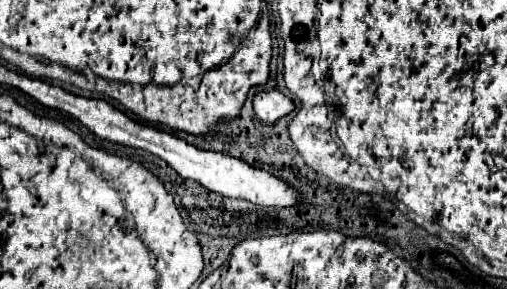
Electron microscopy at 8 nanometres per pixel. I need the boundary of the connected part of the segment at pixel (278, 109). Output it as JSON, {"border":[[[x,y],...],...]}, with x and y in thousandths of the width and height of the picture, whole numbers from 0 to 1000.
{"border":[[[546,311],[507,318],[499,339],[499,367],[503,367],[503,394],[515,408],[515,422],[527,422],[527,429],[538,429],[542,415],[558,408],[562,394],[570,394],[582,374],[578,346],[558,332]]]}

